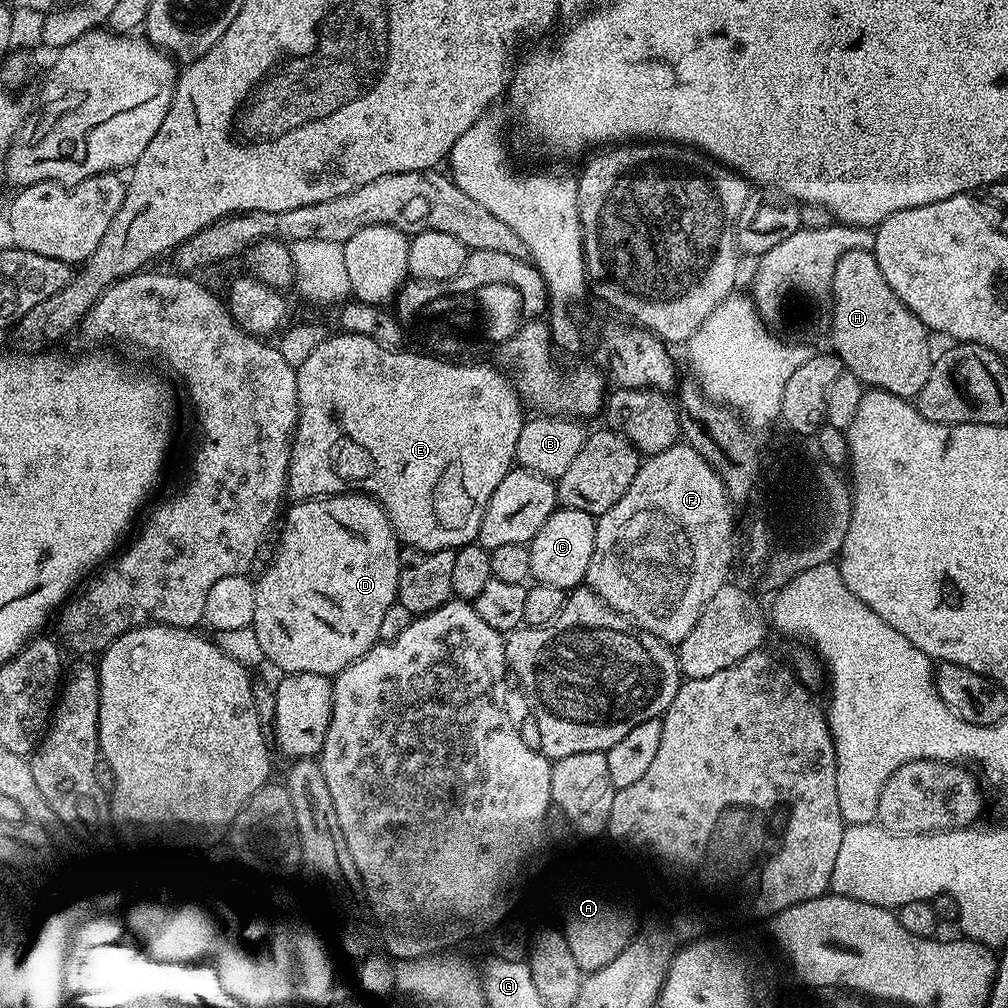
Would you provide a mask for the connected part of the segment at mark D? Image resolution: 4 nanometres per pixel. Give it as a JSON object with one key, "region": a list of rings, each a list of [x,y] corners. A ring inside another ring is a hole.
{"region":[[[359,494],[360,496],[320,496],[317,500],[312,500],[313,498],[300,498],[295,501],[296,505],[287,512],[283,517],[284,520],[284,533],[280,536],[280,545],[276,548],[276,557],[268,564],[268,569],[261,574],[259,578],[255,581],[255,594],[256,594],[256,605],[254,606],[254,614],[251,627],[255,629],[256,636],[260,640],[260,644],[264,649],[265,653],[269,657],[271,655],[280,664],[289,664],[287,667],[292,670],[329,670],[328,668],[335,669],[337,666],[347,666],[352,663],[352,661],[358,659],[363,652],[367,652],[373,644],[377,643],[381,639],[382,633],[380,633],[380,627],[384,624],[384,619],[388,616],[388,611],[392,608],[392,603],[395,605],[398,600],[398,593],[400,590],[400,550],[402,547],[402,541],[396,534],[395,528],[392,527],[392,523],[388,521],[388,513],[384,511],[384,508],[380,505],[379,500],[373,498],[368,494]]]}

